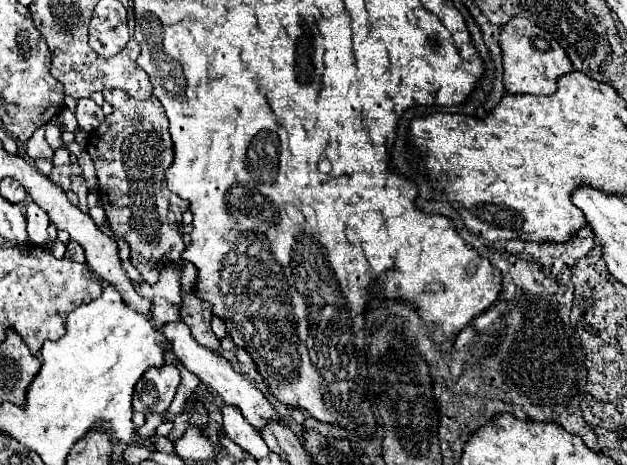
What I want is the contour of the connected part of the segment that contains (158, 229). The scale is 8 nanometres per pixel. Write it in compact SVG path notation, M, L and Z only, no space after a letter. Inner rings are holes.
M104 90L102 94L104 94L105 101L112 104L113 112L110 116L104 118L104 122L100 124L100 128L98 128L96 132L92 132L92 134L88 136L88 146L92 148L92 160L94 160L94 166L96 166L98 180L100 180L100 200L102 200L104 212L106 212L106 216L108 216L108 222L110 222L114 234L116 234L116 236L122 236L122 238L130 244L130 260L132 260L132 264L134 264L136 270L142 274L142 278L144 278L148 284L152 284L152 282L156 282L156 280L160 278L160 268L162 268L168 260L176 260L176 262L178 262L178 260L180 260L180 252L184 252L184 248L186 248L184 242L182 242L182 234L180 234L178 230L182 228L182 212L188 210L188 202L186 202L186 200L180 200L180 196L172 194L172 192L168 190L168 186L164 184L164 172L166 172L166 168L168 168L170 162L172 162L172 138L170 138L170 132L168 132L168 120L166 120L166 114L164 114L164 108L162 108L160 100L156 100L154 96L148 98L148 100L134 100L134 98L130 98L128 94L124 94L122 90Z

